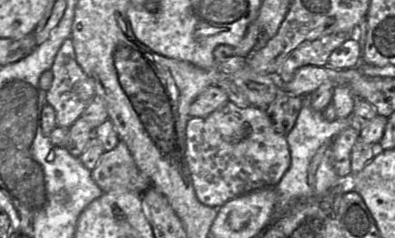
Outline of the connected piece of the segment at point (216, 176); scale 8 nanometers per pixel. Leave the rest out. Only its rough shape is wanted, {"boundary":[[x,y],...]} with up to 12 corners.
{"boundary":[[265,108],[189,118],[198,200],[217,209],[290,166]]}

